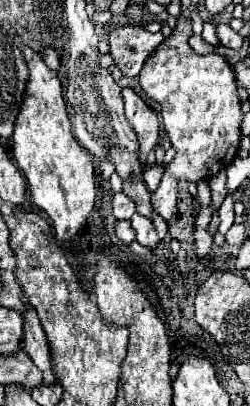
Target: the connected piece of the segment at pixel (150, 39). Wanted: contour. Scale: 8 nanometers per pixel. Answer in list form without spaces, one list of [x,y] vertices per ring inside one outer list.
[[[112,25],[108,45],[110,57],[124,77],[136,77],[146,57],[164,41],[162,33],[148,33],[140,25]]]

